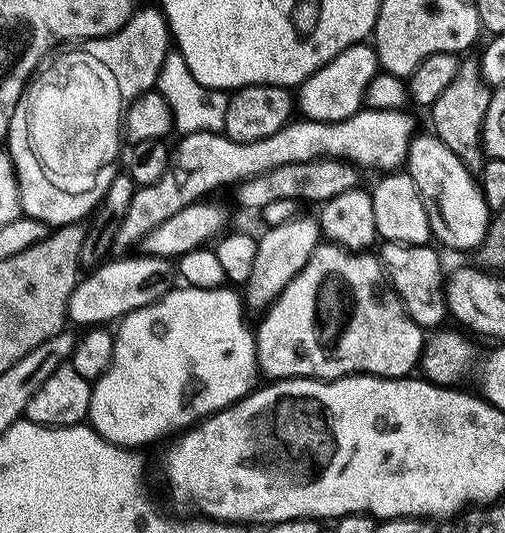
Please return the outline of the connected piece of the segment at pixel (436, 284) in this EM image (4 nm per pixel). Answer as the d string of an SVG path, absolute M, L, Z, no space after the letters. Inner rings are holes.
M385 243L382 248L382 251L379 251L379 258L381 264L385 266L389 286L395 288L397 296L409 311L409 316L423 328L444 328L445 319L450 318L449 302L445 296L447 270L445 271L444 265L441 264L441 255L436 251L438 248L433 245L412 247L402 243Z

